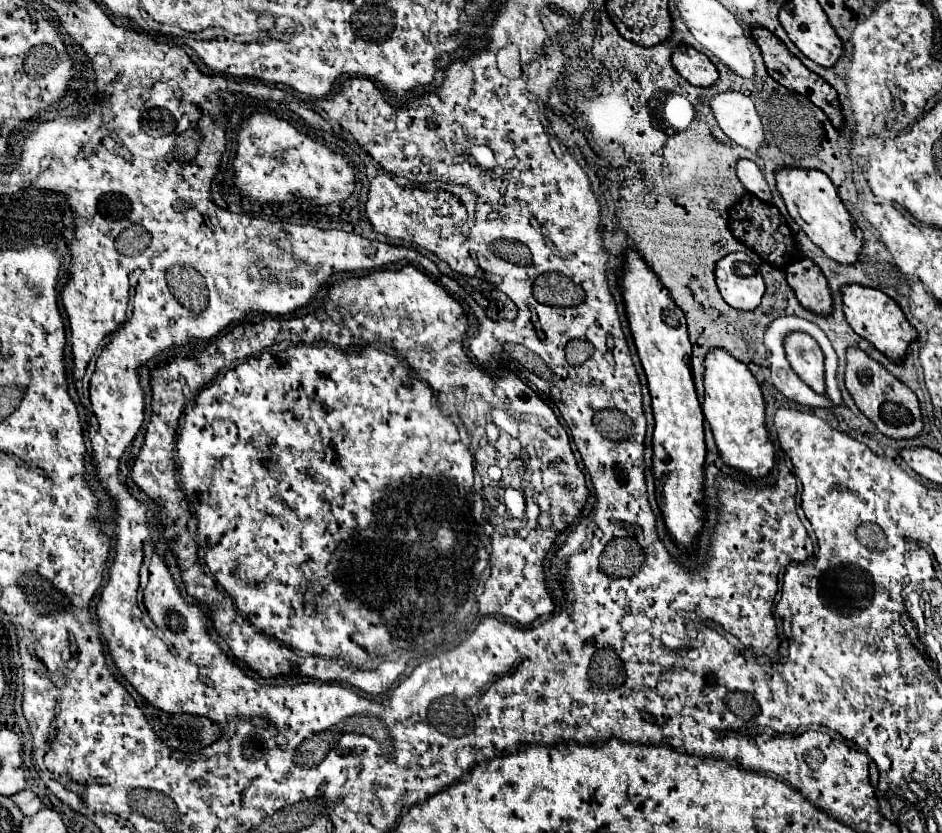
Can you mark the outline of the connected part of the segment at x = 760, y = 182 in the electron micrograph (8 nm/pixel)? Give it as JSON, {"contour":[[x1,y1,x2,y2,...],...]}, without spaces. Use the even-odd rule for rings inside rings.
{"contour":[[740,160,736,166,736,174,750,194,760,198,762,202,772,202,772,194,766,184,766,178,764,178,762,170,752,160]]}

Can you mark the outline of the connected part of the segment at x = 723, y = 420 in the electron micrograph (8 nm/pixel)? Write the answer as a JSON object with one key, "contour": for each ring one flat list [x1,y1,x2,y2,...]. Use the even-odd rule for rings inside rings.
{"contour":[[712,350,704,360,704,418,708,420,720,458,748,478,764,478,774,468,774,442,766,428,766,402,752,372,726,350]]}

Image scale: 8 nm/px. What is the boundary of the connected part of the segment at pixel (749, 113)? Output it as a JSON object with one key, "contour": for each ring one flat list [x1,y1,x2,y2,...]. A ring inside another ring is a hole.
{"contour":[[724,92,712,98,712,112,722,132,742,148,758,152,764,142,764,128,752,100,740,92]]}

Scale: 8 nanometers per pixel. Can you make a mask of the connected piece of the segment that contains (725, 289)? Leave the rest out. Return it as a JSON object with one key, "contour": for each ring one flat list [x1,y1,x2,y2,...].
{"contour":[[736,252,716,264,716,284,722,298,736,310,756,310,766,292,766,284,752,258]]}

